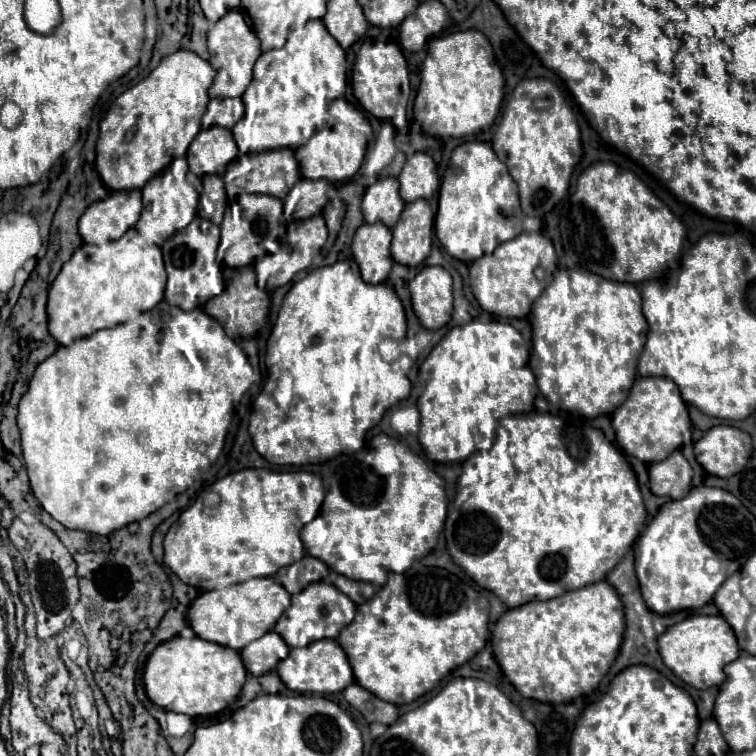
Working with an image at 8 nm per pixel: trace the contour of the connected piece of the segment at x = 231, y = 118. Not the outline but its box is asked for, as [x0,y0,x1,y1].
[201,97,244,130]

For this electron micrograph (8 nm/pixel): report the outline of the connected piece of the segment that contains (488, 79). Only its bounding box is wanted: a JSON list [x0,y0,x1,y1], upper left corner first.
[414,30,505,138]

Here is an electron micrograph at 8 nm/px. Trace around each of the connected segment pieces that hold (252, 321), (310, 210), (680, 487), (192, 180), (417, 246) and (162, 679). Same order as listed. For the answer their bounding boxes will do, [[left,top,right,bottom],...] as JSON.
[[203,265,269,340],[285,178,327,220],[649,450,693,500],[135,157,202,246],[391,200,433,266],[143,636,247,718]]

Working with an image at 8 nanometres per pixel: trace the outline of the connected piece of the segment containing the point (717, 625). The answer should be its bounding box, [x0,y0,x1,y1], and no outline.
[657,616,739,690]

